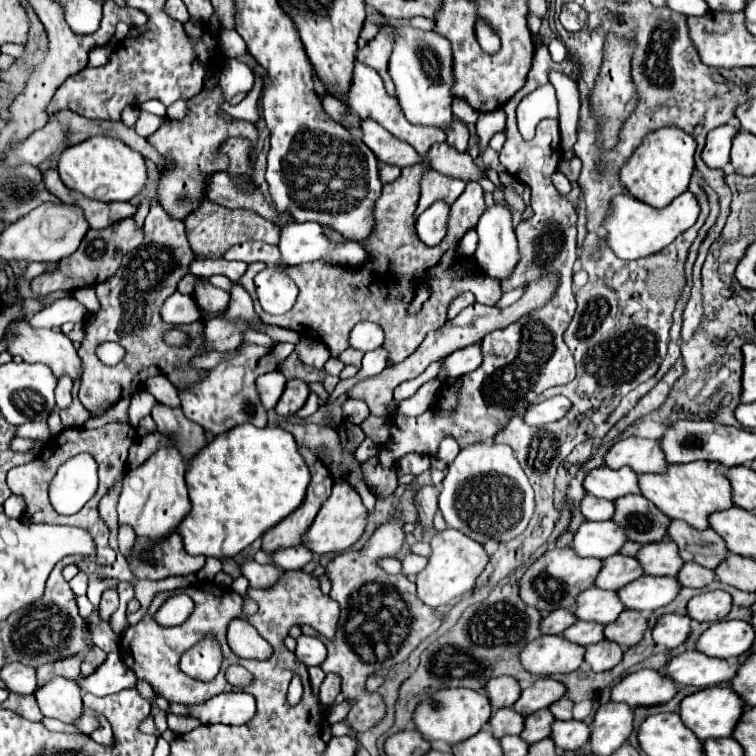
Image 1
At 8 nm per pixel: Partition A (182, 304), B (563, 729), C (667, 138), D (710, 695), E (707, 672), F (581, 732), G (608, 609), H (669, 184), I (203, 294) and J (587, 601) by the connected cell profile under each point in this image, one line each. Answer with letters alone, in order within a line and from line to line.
A
B F
C H
D
E
G J
I

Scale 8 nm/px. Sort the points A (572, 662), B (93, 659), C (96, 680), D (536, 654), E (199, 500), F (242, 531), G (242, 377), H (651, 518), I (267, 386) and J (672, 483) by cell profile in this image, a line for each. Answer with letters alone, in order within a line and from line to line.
A D
B
C
E F
G
H
I
J

